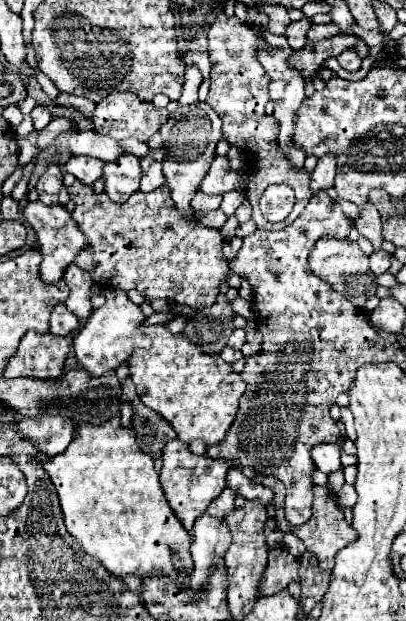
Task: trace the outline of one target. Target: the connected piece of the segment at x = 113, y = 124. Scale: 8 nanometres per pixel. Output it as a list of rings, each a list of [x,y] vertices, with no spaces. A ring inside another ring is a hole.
[[[116,92],[108,94],[106,98],[102,98],[102,102],[96,104],[96,112],[90,116],[90,120],[94,122],[100,134],[108,134],[116,140],[136,138],[146,144],[160,130],[164,120],[168,120],[168,116],[168,110],[156,110],[150,102],[142,102],[138,100],[138,96],[132,96],[130,92]]]

